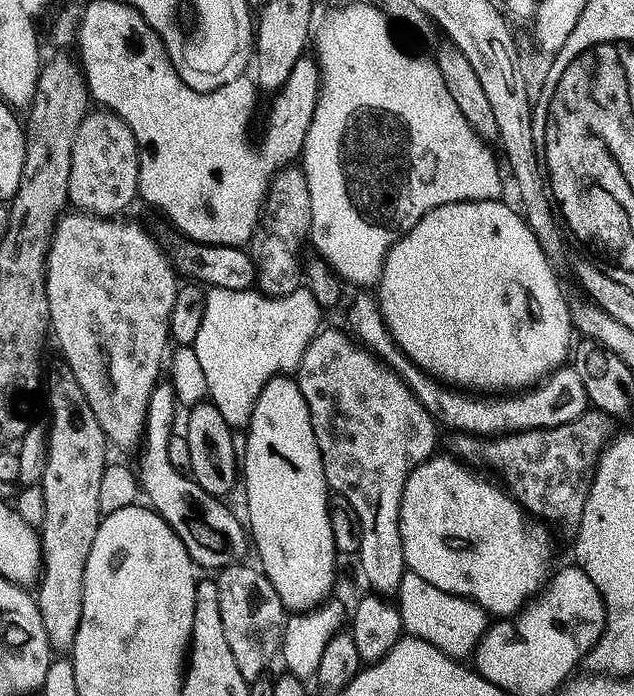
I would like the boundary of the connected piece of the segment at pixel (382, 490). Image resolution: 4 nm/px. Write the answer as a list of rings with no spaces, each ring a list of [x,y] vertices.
[[[328,328],[325,332],[317,331],[302,354],[294,379],[302,390],[302,398],[308,403],[328,487],[335,495],[346,498],[346,502],[354,506],[354,514],[358,514],[360,572],[373,593],[391,597],[400,588],[406,571],[400,537],[402,490],[410,473],[437,451],[438,425],[403,380],[344,330],[339,332],[336,328]]]

